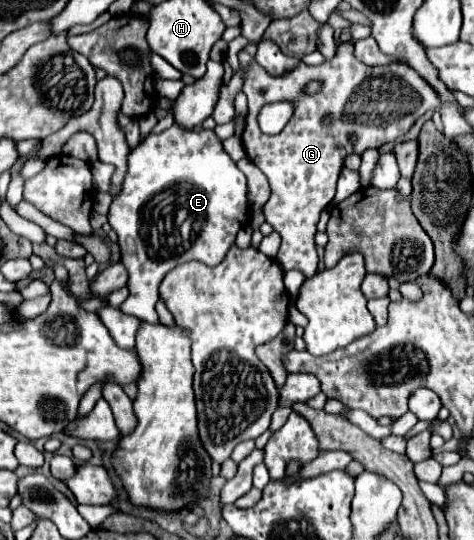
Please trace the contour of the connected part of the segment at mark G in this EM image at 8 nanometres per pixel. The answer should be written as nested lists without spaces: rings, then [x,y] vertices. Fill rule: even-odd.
[[[349,42],[339,44],[339,56],[335,56],[335,60],[327,60],[321,66],[299,62],[291,72],[281,76],[271,76],[263,66],[253,62],[245,74],[243,92],[249,98],[249,112],[241,142],[249,160],[271,184],[271,198],[263,206],[263,216],[273,230],[281,234],[281,248],[275,260],[283,270],[299,270],[305,278],[317,274],[319,256],[313,236],[321,210],[335,196],[335,184],[345,154],[361,154],[367,148],[379,148],[385,142],[393,142],[405,134],[419,116],[441,106],[435,88],[413,68],[407,64],[389,64],[383,68],[365,66],[353,56],[353,46]],[[367,76],[369,92],[361,98],[359,86]],[[309,80],[321,80],[323,90],[315,96],[305,96],[301,90]],[[279,100],[295,102],[295,114],[277,136],[267,136],[257,126],[257,114],[265,104]],[[325,114],[333,116],[331,126],[321,124]]]

